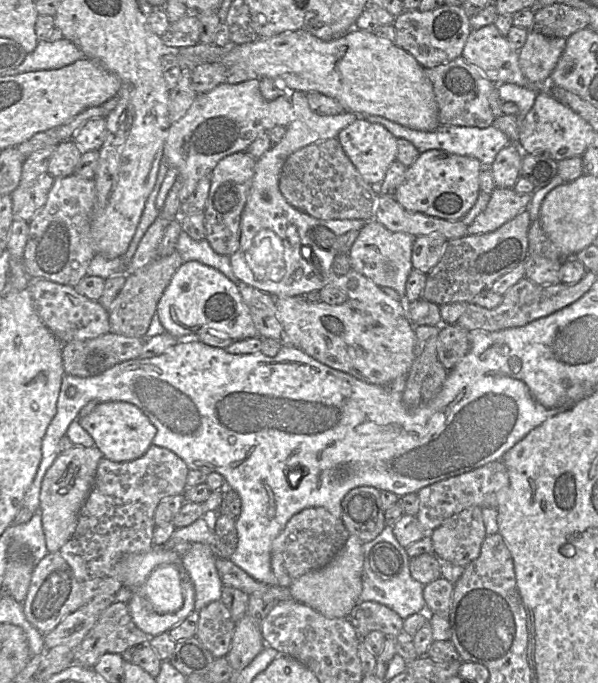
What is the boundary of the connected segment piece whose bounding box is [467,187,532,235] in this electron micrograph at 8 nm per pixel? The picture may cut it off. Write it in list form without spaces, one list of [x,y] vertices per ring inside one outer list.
[[[496,187],[486,208],[468,225],[468,235],[492,232],[526,210],[532,194],[518,193],[513,188]]]

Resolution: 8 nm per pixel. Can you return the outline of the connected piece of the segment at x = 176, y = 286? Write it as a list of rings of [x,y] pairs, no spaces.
[[[198,261],[181,264],[165,288],[156,313],[165,331],[178,340],[197,339],[208,330],[225,333],[234,341],[259,335],[238,286],[219,270]]]

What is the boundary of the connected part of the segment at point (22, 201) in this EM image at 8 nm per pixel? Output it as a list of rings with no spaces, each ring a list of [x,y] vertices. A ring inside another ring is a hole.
[[[44,173],[28,183],[20,183],[10,195],[13,219],[28,223],[45,205],[54,180]]]

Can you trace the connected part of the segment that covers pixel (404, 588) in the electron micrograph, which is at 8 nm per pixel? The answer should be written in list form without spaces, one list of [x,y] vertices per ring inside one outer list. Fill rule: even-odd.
[[[386,525],[386,527],[376,538],[363,544],[363,550],[364,550],[364,566],[362,575],[362,592],[359,596],[359,603],[364,601],[379,602],[397,612],[403,619],[406,619],[413,614],[424,613],[425,611],[427,611],[427,604],[423,597],[423,589],[425,585],[423,585],[421,582],[415,580],[412,577],[410,571],[411,557],[409,556],[406,548],[403,547],[397,540],[393,532],[393,527]],[[381,542],[391,543],[395,548],[399,550],[403,558],[402,571],[397,577],[391,580],[381,579],[378,575],[375,574],[375,572],[373,572],[370,566],[369,562],[370,550]]]

